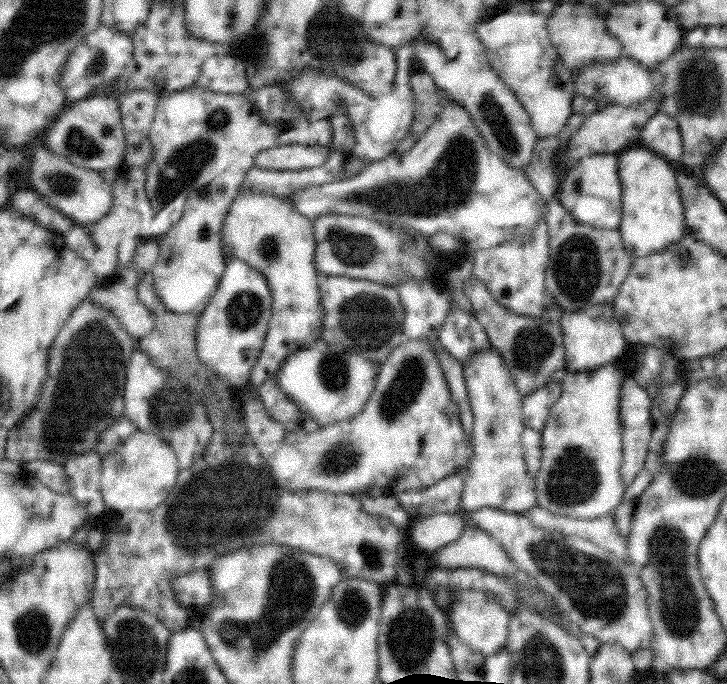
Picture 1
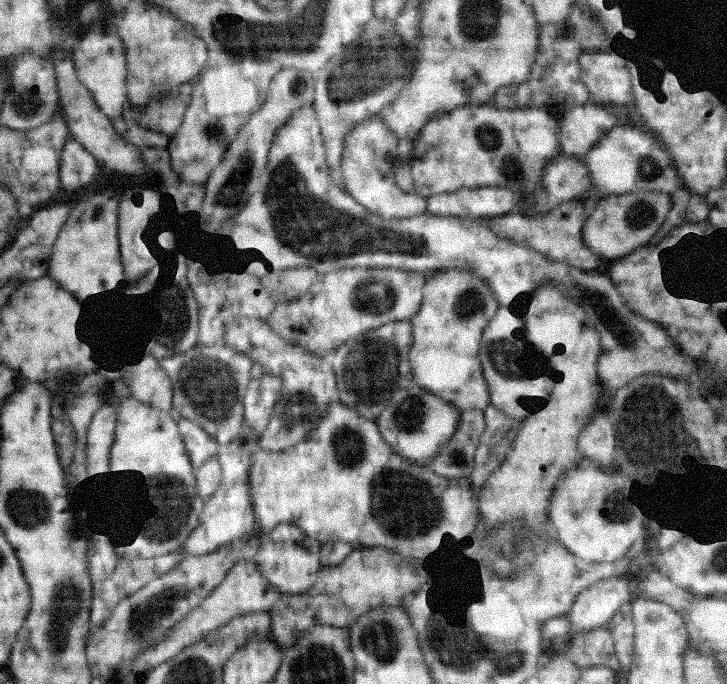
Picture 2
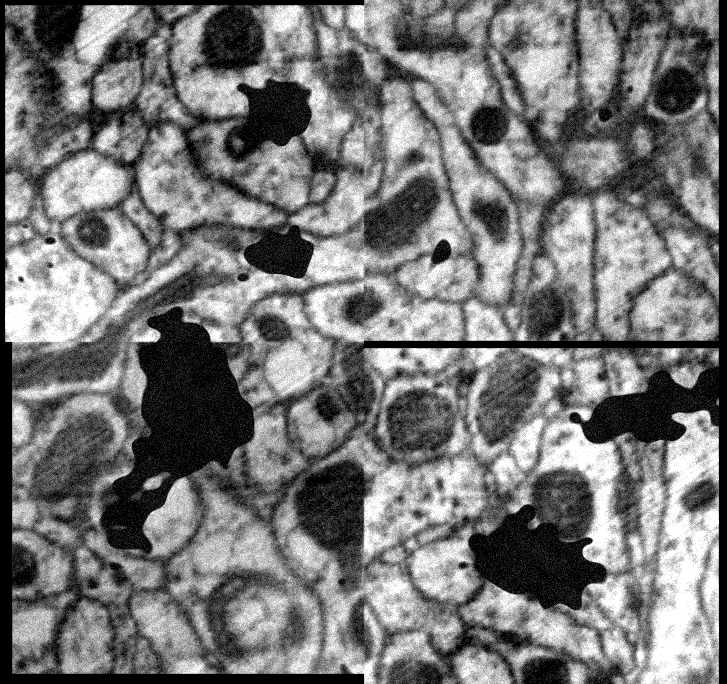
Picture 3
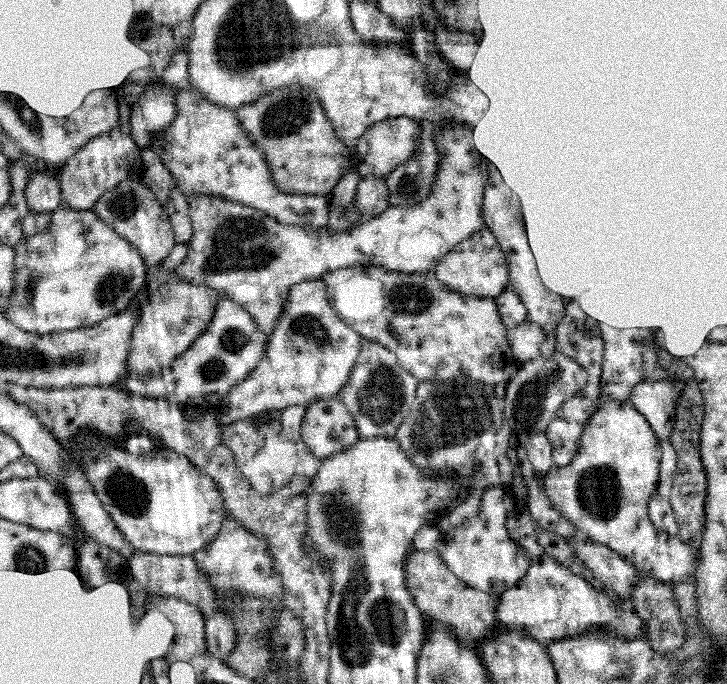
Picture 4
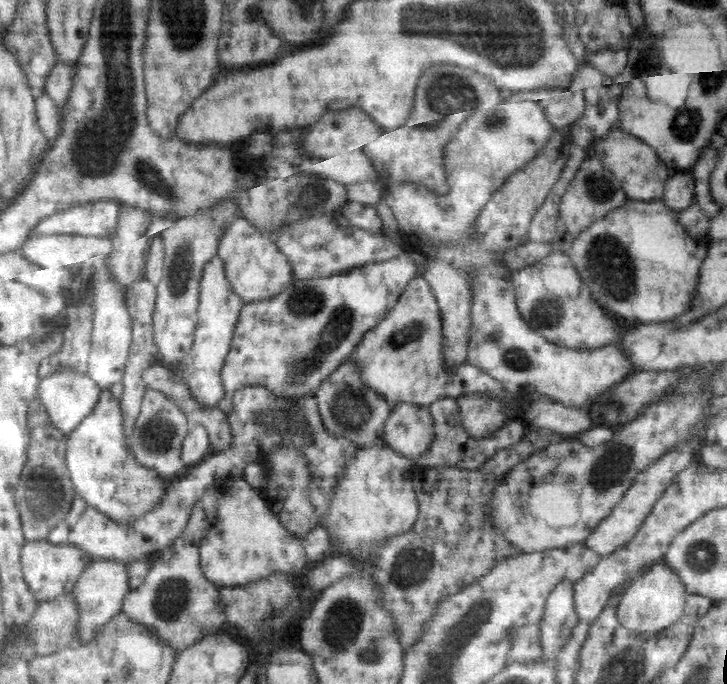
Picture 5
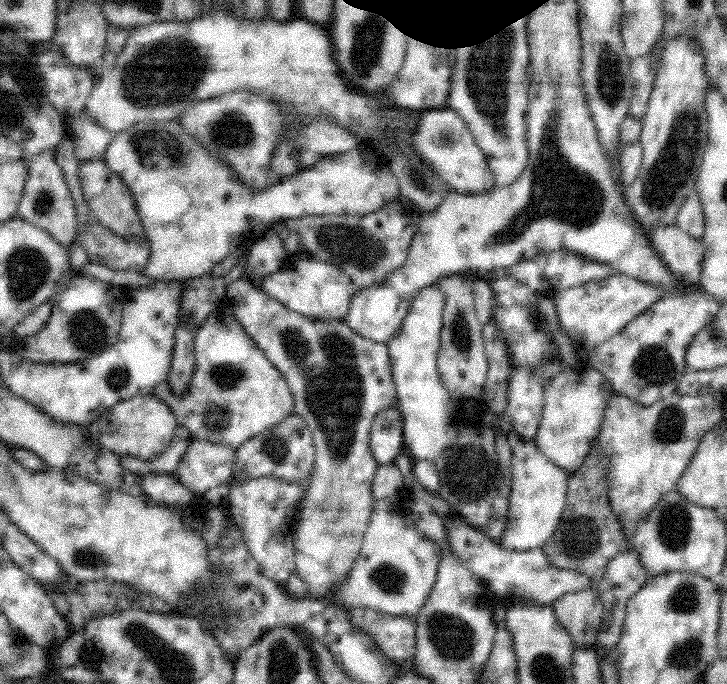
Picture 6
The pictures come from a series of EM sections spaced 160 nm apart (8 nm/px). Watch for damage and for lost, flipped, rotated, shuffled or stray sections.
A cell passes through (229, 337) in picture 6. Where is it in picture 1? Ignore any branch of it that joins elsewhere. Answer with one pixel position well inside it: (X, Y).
(261, 228)

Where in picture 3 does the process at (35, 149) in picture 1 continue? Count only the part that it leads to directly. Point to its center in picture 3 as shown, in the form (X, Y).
(104, 235)

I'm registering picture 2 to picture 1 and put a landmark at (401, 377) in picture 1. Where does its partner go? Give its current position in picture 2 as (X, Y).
(341, 421)

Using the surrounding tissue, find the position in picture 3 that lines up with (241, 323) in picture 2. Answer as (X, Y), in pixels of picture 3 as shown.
(470, 323)

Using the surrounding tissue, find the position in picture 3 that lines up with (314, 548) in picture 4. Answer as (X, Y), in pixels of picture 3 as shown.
(305, 544)

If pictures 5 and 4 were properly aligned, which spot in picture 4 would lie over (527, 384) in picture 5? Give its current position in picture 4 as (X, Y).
(204, 387)

